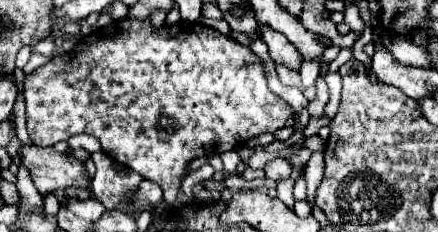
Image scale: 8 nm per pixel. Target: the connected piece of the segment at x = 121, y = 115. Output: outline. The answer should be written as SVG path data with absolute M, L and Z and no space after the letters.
M118 19L112 21L110 25L96 29L94 33L86 35L80 39L80 43L70 51L70 53L62 53L52 57L46 65L38 67L34 73L24 77L24 99L26 99L26 121L28 121L28 135L32 139L34 145L46 147L46 145L56 145L58 141L68 141L68 137L78 135L78 133L86 133L92 135L100 141L102 151L116 161L118 165L132 169L136 173L140 173L144 179L150 179L154 183L158 183L164 191L164 199L168 205L174 205L176 201L176 193L180 191L180 183L186 175L186 165L196 159L196 157L214 157L214 155L222 155L226 151L236 151L238 147L242 147L246 141L250 141L256 135L262 133L274 133L276 129L286 125L286 119L292 117L292 107L284 101L278 99L266 83L266 73L264 73L264 61L254 55L250 51L250 47L244 47L240 43L234 43L234 39L218 33L216 29L210 29L202 23L188 23L188 21L178 21L176 25L164 25L162 29L154 29L150 21L138 21L138 19Z

